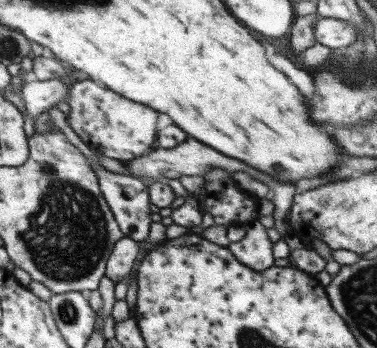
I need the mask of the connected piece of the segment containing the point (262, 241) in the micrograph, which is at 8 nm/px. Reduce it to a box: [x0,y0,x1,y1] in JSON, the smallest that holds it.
[229,219,274,271]

